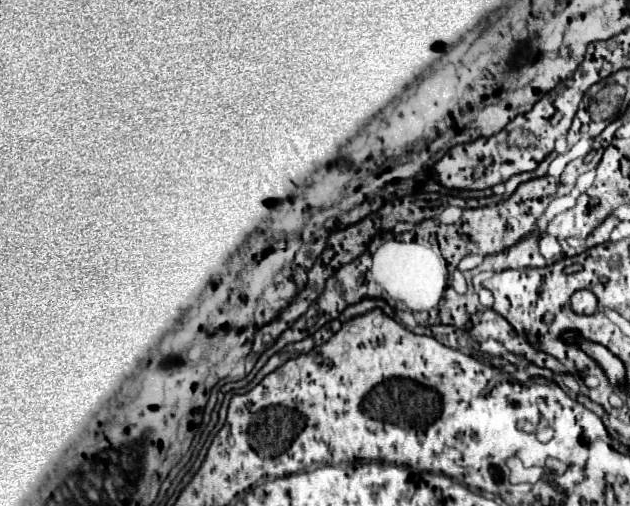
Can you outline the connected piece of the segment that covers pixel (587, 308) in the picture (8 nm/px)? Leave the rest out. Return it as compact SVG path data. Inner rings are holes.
M577 290L571 296L571 308L577 314L593 314L597 310L597 298L593 292L589 290Z

